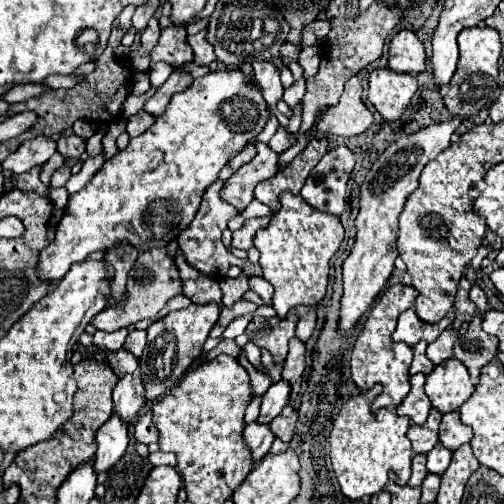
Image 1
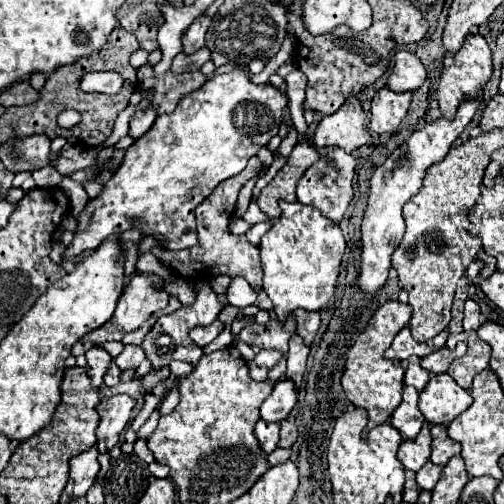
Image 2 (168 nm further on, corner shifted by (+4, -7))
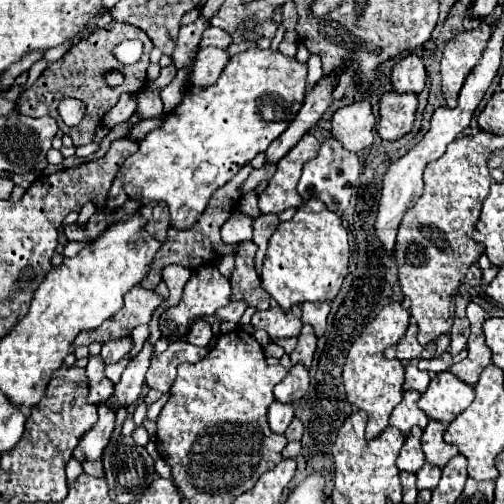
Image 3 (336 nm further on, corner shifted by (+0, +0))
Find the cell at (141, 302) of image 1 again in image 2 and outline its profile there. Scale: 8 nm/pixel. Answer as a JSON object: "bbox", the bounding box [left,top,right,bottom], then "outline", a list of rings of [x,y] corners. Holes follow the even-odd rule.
{"bbox":[82,274,168,344],"outline":[[[134,274],[118,300],[114,316],[98,328],[98,332],[90,332],[90,336],[84,336],[82,340],[102,344],[108,340],[122,340],[124,334],[138,330],[152,312],[168,306],[168,292],[156,290],[156,282],[162,280],[152,274]]]}

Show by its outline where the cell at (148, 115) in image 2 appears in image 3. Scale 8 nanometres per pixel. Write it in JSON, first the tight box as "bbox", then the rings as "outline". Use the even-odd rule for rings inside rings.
{"bbox":[136,91,162,119],"outline":[[[140,91],[136,95],[138,99],[138,109],[136,113],[140,115],[140,119],[156,119],[162,115],[162,101],[158,93],[150,93],[150,91]]]}

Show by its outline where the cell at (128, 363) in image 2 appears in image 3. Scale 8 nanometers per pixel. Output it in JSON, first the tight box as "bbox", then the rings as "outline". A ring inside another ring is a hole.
{"bbox":[106,355,130,383],"outline":[[[130,355],[122,357],[122,361],[118,361],[118,363],[114,363],[114,365],[106,365],[106,377],[110,377],[112,383],[118,383],[118,381],[120,381],[120,375],[122,375],[122,371],[126,369],[128,363],[130,363]]]}

